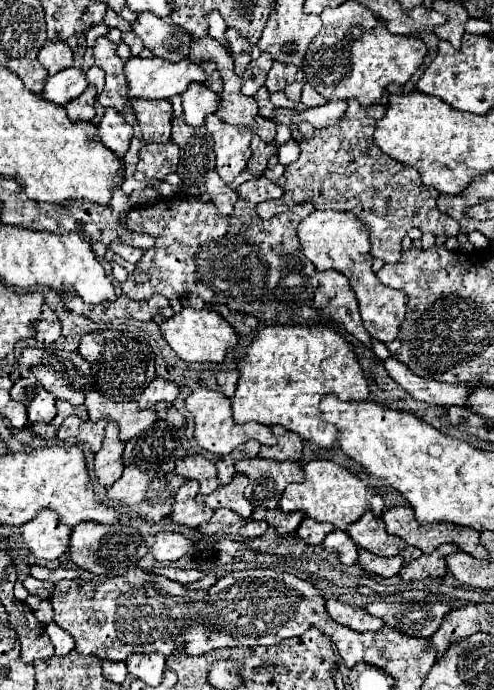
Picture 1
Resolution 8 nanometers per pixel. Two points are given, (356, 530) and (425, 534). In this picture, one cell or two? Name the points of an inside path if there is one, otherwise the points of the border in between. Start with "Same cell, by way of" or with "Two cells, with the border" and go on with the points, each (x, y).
Two cells, with the border (381, 516), (383, 517), (386, 531), (404, 539), (410, 548)

